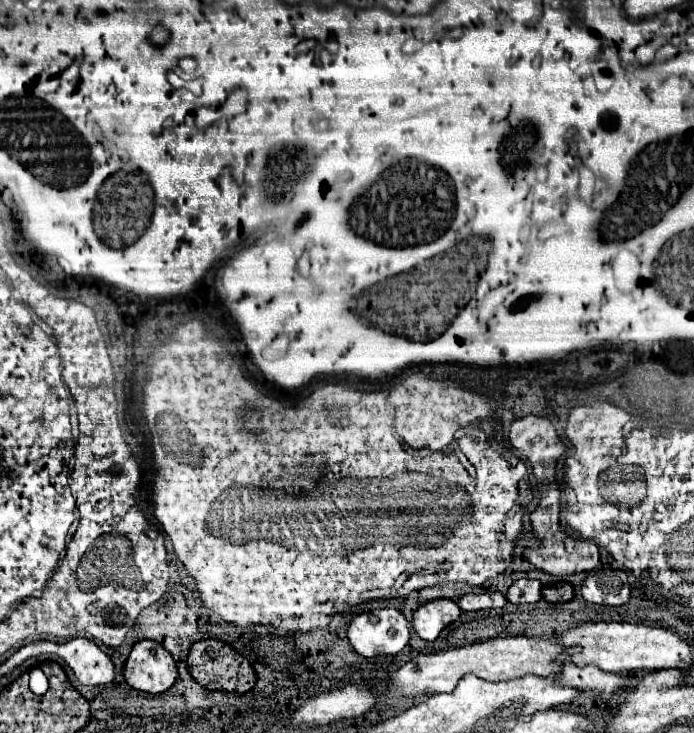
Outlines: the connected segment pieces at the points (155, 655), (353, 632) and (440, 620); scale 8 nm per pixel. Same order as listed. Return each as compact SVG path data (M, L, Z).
M154 640L136 642L124 664L126 682L132 688L150 694L168 690L176 682L176 676L176 662L170 652Z
M396 608L358 614L348 626L348 640L362 656L398 654L410 638L410 626Z
M432 600L422 604L412 618L412 626L422 640L436 640L438 634L460 616L460 608L452 600Z

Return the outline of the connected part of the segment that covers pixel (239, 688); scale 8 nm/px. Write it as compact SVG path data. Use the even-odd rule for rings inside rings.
M206 638L206 640L194 642L190 652L188 652L186 664L188 664L192 678L208 690L224 690L224 692L242 694L242 692L248 692L256 682L256 676L254 676L250 662L242 654L238 654L230 644L216 640L216 638Z

